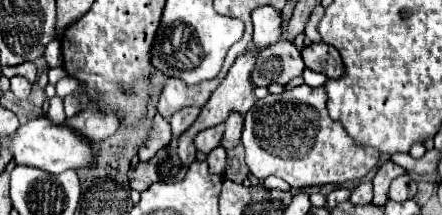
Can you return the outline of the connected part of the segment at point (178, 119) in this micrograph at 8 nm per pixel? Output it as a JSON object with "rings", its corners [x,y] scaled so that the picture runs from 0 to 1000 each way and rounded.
{"rings":[[[419,498],[419,507],[400,516],[400,526],[382,553],[387,600],[391,600],[391,637],[396,637],[396,647],[400,647],[410,619],[419,619],[419,609],[441,572],[450,516],[455,516],[450,498]]]}

